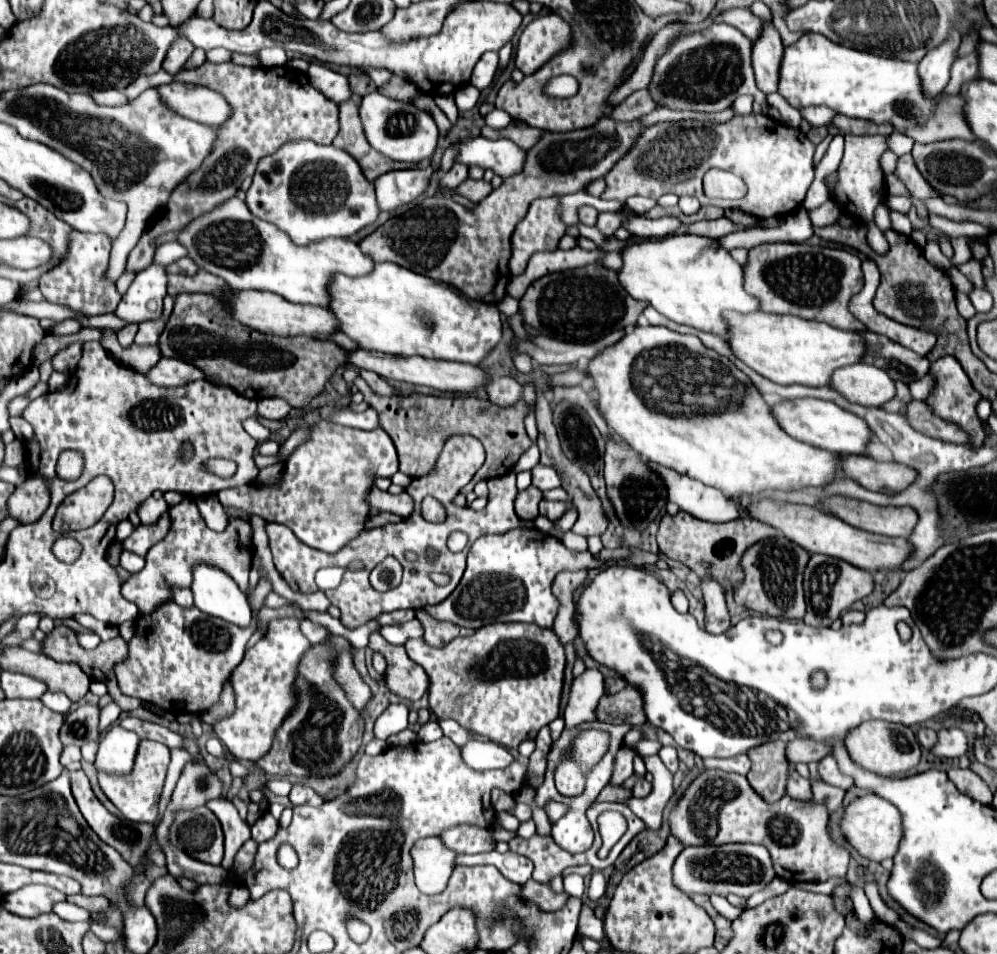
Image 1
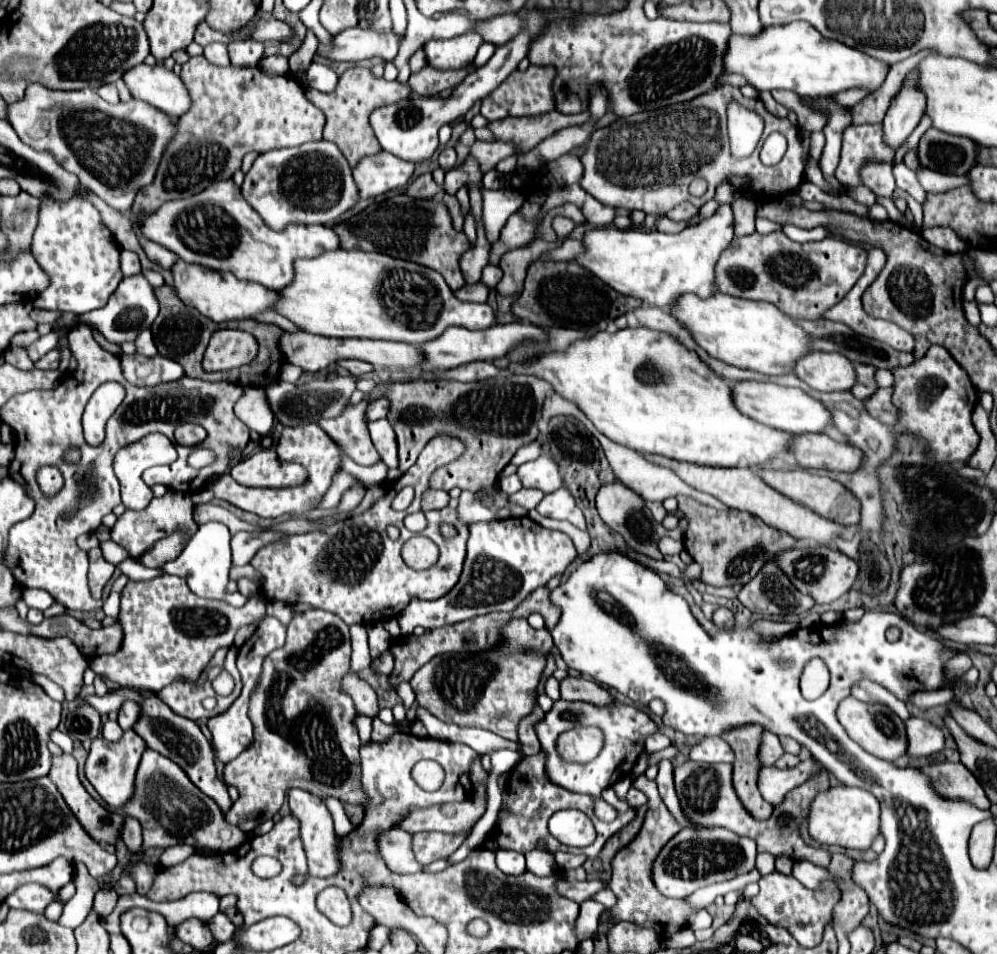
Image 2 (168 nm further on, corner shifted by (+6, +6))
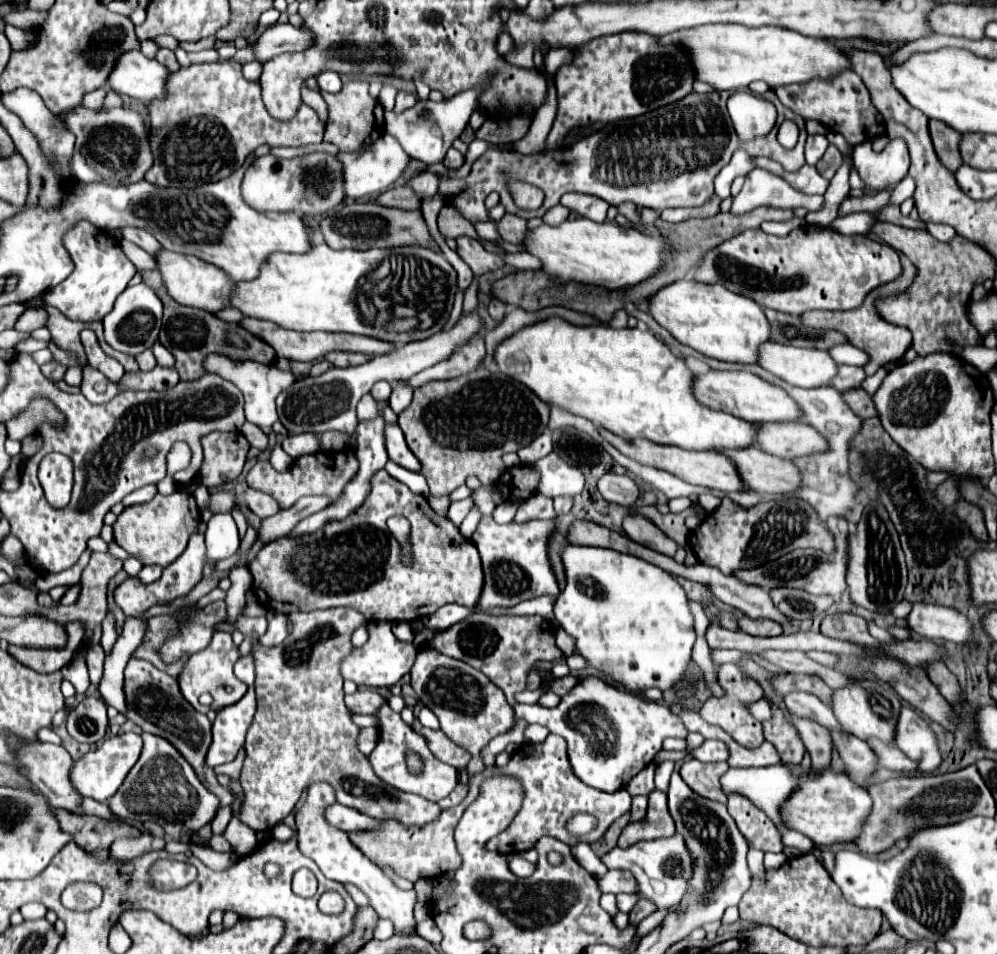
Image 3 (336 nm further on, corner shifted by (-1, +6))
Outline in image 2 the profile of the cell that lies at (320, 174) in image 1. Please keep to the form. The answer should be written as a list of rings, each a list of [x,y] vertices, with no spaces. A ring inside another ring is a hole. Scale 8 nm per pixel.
[[[326,140],[260,154],[244,176],[242,196],[272,230],[284,230],[288,222],[332,226],[340,214],[358,202],[350,164],[334,142]]]

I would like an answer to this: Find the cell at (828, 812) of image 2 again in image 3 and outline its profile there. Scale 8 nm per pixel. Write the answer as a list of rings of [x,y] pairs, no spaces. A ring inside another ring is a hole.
[[[787,764],[799,778],[799,790],[793,798],[783,806],[783,820],[789,828],[809,836],[815,846],[833,846],[843,842],[855,842],[859,832],[863,830],[867,816],[871,814],[873,800],[869,792],[855,782],[851,782],[845,774],[837,774],[831,768],[813,776],[811,770],[803,770],[799,764]]]

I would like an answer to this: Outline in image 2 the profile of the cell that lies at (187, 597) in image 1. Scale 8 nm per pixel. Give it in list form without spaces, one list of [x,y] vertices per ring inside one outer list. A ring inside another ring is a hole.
[[[128,556],[126,560],[122,560],[122,562],[118,564],[118,568],[120,568],[120,572],[126,574],[130,580],[152,580],[152,578],[156,578],[156,576],[162,576],[160,570],[144,566],[144,564],[142,564],[138,558],[134,558],[134,556]]]

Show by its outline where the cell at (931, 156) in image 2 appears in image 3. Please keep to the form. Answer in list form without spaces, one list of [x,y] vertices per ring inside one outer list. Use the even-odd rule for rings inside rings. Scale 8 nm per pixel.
[[[929,120],[929,134],[941,164],[955,172],[963,164],[963,158],[959,154],[961,134],[957,130],[951,130],[951,126],[945,126],[939,120]]]

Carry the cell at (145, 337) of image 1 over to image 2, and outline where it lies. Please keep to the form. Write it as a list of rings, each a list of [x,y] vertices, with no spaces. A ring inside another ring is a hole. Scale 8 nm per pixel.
[[[144,330],[144,334],[140,334],[140,338],[136,338],[136,348],[138,348],[138,354],[144,354],[144,356],[156,356],[158,354],[150,330]]]

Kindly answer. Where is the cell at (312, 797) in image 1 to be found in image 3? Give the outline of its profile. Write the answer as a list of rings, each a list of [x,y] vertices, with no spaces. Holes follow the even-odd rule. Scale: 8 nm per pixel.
[[[319,782],[307,788],[307,798],[303,806],[295,810],[299,850],[305,856],[309,856],[329,880],[337,880],[341,884],[355,884],[357,888],[361,888],[369,896],[371,906],[379,914],[379,918],[387,918],[393,922],[395,934],[413,934],[415,932],[413,908],[417,904],[415,890],[399,890],[355,844],[349,842],[349,836],[343,830],[327,822],[323,810],[333,804],[335,804],[335,794],[329,784]]]

